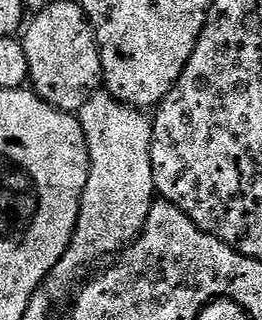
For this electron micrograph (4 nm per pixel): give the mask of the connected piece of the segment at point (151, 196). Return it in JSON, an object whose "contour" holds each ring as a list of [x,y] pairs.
{"contour":[[[106,91],[94,93],[77,116],[87,140],[91,170],[83,202],[79,204],[76,230],[80,234],[115,233],[119,221],[142,223],[157,197],[151,166],[152,118],[146,112],[124,105]]]}

